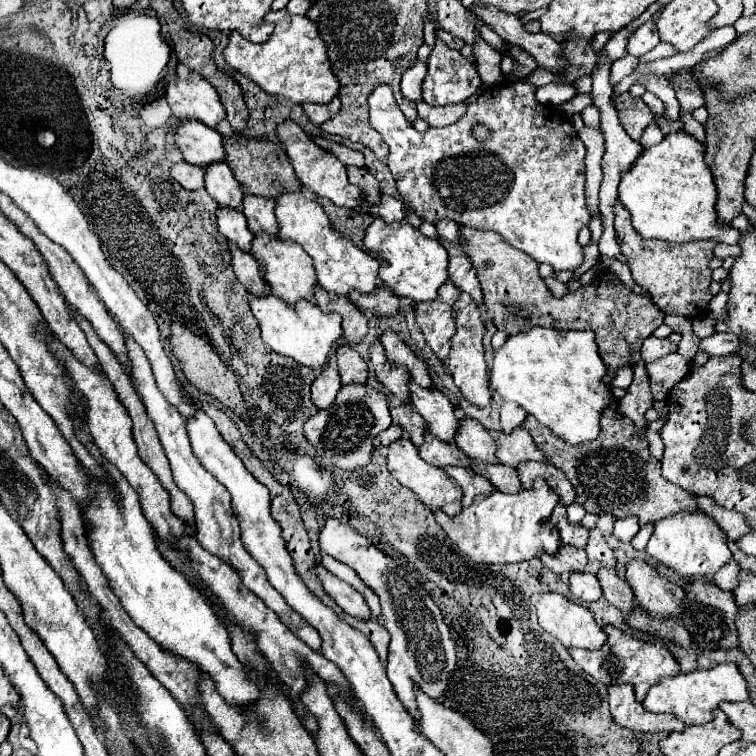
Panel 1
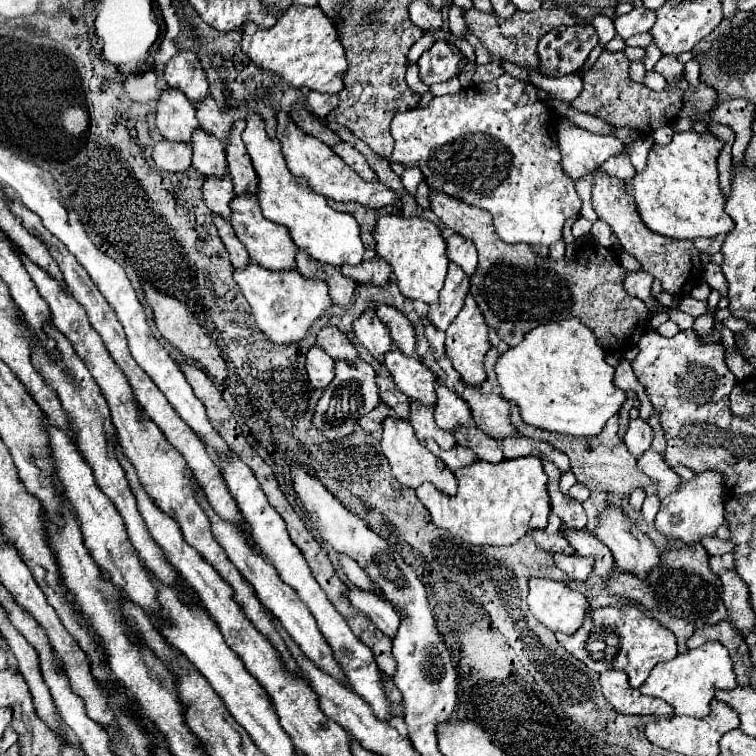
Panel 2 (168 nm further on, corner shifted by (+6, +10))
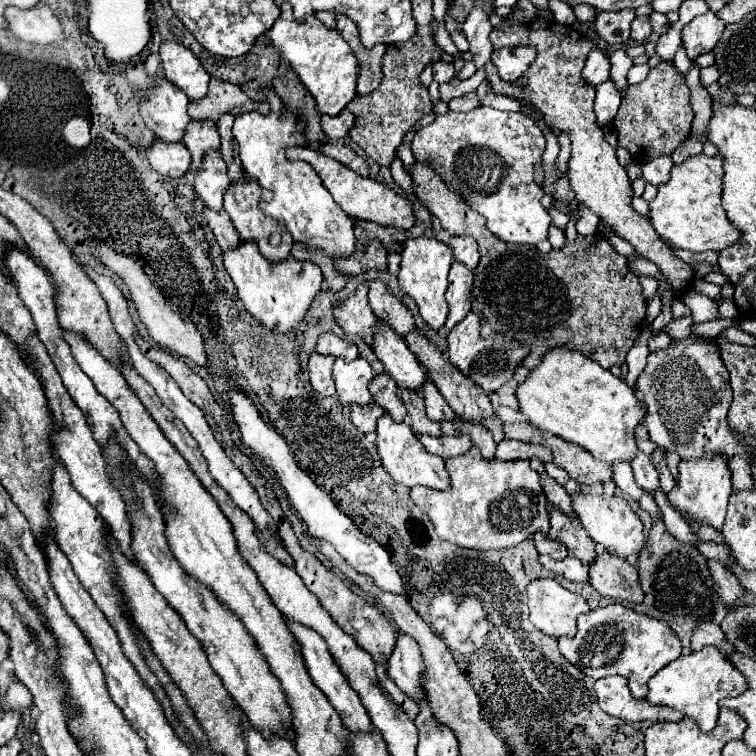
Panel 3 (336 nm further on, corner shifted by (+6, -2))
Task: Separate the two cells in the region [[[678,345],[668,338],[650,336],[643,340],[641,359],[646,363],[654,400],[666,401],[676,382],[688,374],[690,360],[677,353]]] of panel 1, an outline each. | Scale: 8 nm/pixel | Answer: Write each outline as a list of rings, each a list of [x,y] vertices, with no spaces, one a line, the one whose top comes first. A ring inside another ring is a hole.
[[[651,335],[646,338],[646,340],[643,340],[641,359],[645,363],[659,361],[662,357],[667,357],[669,354],[677,353],[677,349],[678,345],[670,342],[668,338],[656,338]]]
[[[672,353],[659,361],[646,363],[646,371],[650,380],[650,388],[654,400],[666,401],[668,393],[676,382],[688,374],[690,360],[680,353]]]

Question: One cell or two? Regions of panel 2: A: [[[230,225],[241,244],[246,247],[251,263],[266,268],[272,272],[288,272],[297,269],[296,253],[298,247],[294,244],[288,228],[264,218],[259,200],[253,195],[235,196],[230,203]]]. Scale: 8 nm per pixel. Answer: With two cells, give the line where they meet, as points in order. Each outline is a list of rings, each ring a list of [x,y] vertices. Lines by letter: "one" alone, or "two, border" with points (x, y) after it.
A: one

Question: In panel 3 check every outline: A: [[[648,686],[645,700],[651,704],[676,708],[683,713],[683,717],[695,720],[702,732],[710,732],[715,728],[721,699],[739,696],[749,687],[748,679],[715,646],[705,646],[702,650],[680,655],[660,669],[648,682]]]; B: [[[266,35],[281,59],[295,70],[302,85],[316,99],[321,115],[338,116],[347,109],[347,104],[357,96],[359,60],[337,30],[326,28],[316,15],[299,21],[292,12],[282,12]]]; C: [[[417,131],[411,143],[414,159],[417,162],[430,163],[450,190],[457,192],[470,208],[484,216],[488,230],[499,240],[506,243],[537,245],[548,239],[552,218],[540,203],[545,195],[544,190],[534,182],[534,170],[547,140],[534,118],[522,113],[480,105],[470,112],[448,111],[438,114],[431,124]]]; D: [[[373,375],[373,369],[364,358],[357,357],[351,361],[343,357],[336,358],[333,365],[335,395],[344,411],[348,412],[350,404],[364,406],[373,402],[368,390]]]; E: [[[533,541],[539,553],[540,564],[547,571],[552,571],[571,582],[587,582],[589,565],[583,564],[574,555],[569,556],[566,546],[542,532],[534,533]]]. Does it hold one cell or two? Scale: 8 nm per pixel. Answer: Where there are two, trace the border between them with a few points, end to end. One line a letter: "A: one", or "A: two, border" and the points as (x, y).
A: one
B: one
C: one
D: one
E: two, border (539, 555), (547, 554), (554, 559), (568, 556)

